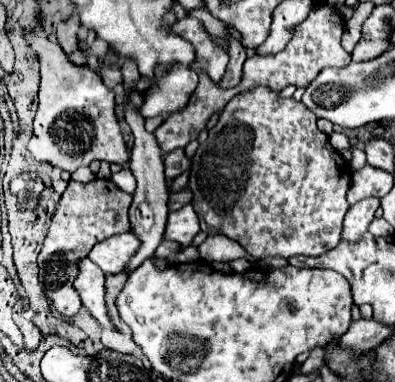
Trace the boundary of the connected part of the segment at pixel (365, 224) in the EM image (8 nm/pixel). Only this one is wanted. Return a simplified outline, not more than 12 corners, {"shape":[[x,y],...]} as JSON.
{"shape":[[365,198],[349,208],[341,240],[359,242],[375,218],[379,200]]}

